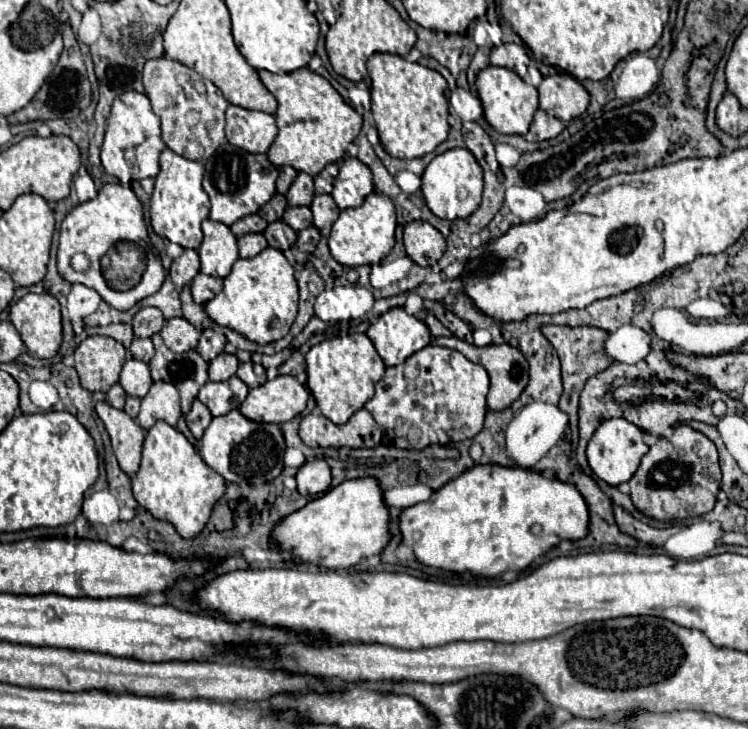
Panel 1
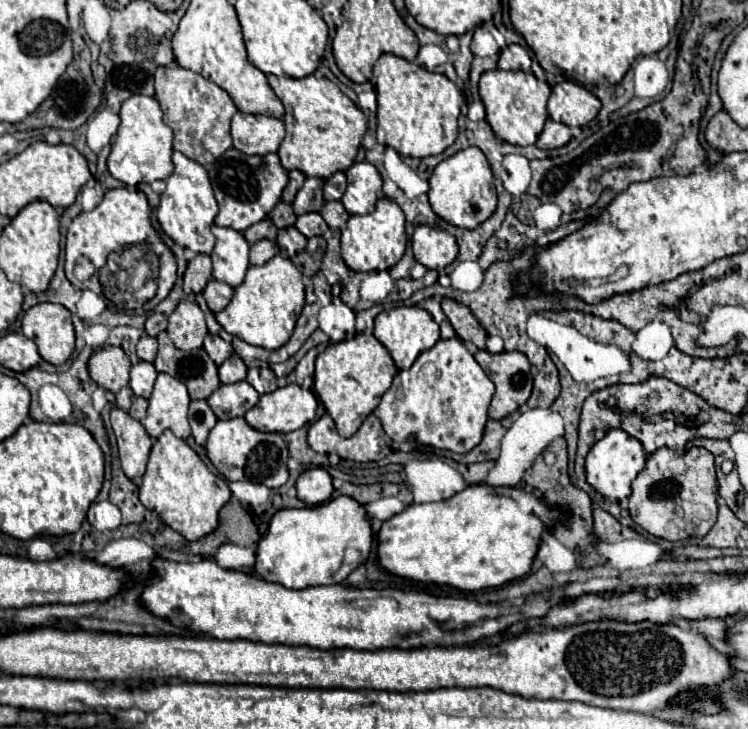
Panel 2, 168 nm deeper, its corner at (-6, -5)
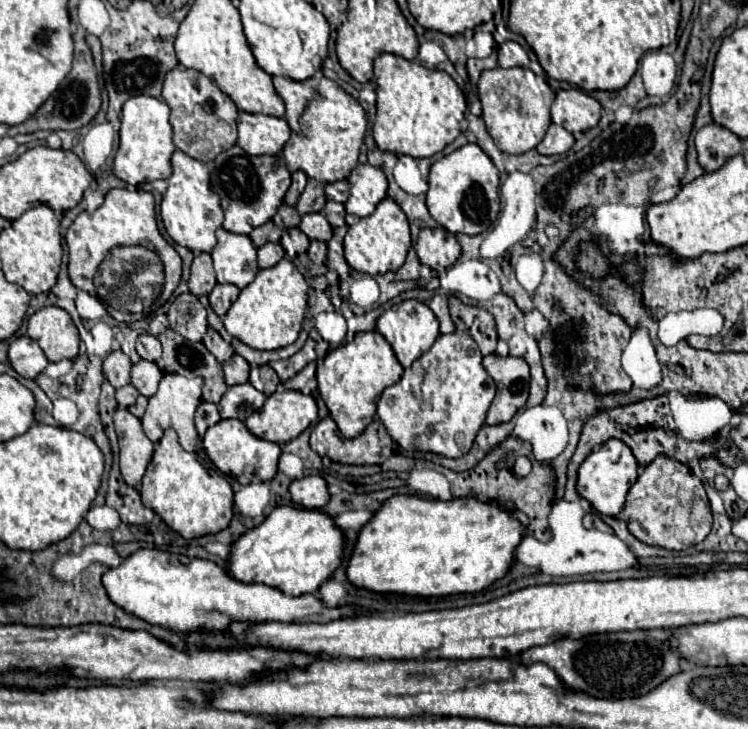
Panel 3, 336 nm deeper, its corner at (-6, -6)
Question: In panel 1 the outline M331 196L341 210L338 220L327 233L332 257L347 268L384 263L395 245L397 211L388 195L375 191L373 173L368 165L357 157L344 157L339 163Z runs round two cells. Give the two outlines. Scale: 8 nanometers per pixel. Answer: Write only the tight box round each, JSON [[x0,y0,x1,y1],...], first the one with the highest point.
[[331,157,374,210],[327,191,397,268]]

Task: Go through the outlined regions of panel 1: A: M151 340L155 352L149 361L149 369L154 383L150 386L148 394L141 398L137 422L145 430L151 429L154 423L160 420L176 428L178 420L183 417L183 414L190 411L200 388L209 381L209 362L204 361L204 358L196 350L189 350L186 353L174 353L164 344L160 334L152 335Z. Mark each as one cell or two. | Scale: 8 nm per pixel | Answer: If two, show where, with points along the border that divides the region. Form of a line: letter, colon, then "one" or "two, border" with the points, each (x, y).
A: two, border (154, 382), (156, 380), (169, 382), (178, 391), (180, 409), (183, 413)

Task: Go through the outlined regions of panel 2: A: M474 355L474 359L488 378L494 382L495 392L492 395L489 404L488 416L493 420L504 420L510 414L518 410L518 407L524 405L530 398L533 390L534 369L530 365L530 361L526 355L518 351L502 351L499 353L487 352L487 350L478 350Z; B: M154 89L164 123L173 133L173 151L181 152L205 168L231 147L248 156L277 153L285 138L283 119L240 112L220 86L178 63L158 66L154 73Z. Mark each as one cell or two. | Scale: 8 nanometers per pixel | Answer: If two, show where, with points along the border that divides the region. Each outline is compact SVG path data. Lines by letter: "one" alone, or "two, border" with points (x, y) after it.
A: one
B: two, border (238, 110), (230, 121), (230, 137), (233, 146)

